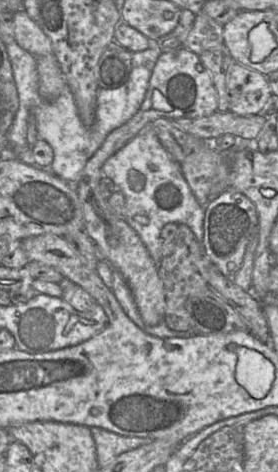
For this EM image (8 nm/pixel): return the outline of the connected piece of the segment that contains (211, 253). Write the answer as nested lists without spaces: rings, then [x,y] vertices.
[[[227,189],[205,207],[203,246],[210,261],[229,280],[241,267],[246,248],[259,229],[254,203],[245,195]]]

